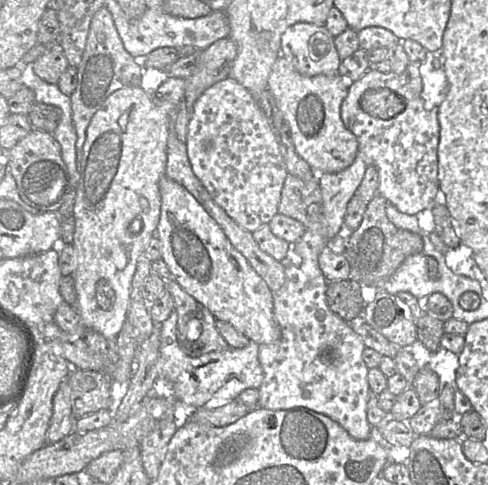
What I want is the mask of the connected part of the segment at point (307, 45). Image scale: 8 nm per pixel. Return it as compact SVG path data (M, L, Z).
M298 22L282 34L280 54L304 76L333 76L341 63L334 39L324 25Z

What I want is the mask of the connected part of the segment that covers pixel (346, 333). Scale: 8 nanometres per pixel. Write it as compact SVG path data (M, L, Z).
M356 156L354 162L350 166L348 166L347 168L341 170L340 172L336 172L336 173L320 173L320 175L318 175L317 178L318 178L320 189L321 189L321 193L322 193L322 203L323 203L322 223L320 223L321 224L321 228L305 229L305 232L304 232L303 236L300 238L300 240L297 241L294 244L290 244L292 248L296 249L297 243L300 242L300 249L298 249L298 252L299 252L300 256L302 257L302 263L299 266L294 266L294 265L291 265L291 264L285 265L284 266L284 268L285 268L285 276L286 276L285 283L279 290L273 292L274 316L275 316L275 320L276 320L276 322L277 322L277 324L278 324L278 326L280 328L281 336L280 336L280 339L278 341L274 342L274 343L259 345L259 352L258 352L258 359L259 359L260 365L261 365L262 370L263 370L263 375L264 375L262 383L261 383L260 387L258 388L259 400L258 400L257 406L259 408L265 408L265 409L270 409L270 410L289 410L289 409L292 409L292 408L307 408L307 409L313 410L315 412L318 412L318 413L321 413L321 414L324 414L324 415L330 417L331 419L333 419L334 421L339 423L349 433L349 435L352 438L356 439L356 440L368 439L368 438L371 437L371 432L373 431L373 429L378 429L378 428L373 428L370 425L370 423L368 422L368 419L367 419L368 402L369 402L371 396L373 396L373 394L372 394L372 392L370 390L369 383L368 383L368 378L367 378L369 368L366 366L365 362L362 359L362 353L363 353L363 351L364 351L366 346L364 345L362 339L352 329L350 323L344 321L343 319L341 319L339 316L337 316L334 312L332 312L330 310L330 308L328 306L328 303L327 303L327 297L326 297L326 290L327 290L327 285L328 285L329 282L326 280L326 278L324 277L324 275L323 275L323 273L322 273L322 271L320 269L320 266L319 266L319 263L318 263L318 257L319 257L319 254L320 254L322 248L326 246L328 240L330 238L334 237L340 231L342 231L342 229L344 227L344 217L345 217L345 213L346 213L347 204L352 199L352 197L355 195L355 192L356 192L357 188L359 187L360 183L363 180L363 177L364 177L364 174L365 174L365 172L367 170L367 167L368 167L368 165L365 163L365 161L360 156Z

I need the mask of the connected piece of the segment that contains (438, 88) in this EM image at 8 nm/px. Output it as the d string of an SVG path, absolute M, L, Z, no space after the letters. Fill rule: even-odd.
M442 50L427 51L426 58L419 64L419 72L423 85L421 97L427 104L439 107L449 88Z

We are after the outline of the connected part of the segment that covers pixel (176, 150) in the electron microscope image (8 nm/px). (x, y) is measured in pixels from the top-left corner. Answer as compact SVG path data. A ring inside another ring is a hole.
M173 125L168 137L166 152L166 176L185 187L193 197L200 197L201 193L206 193L207 189L192 170L186 144L178 138Z

